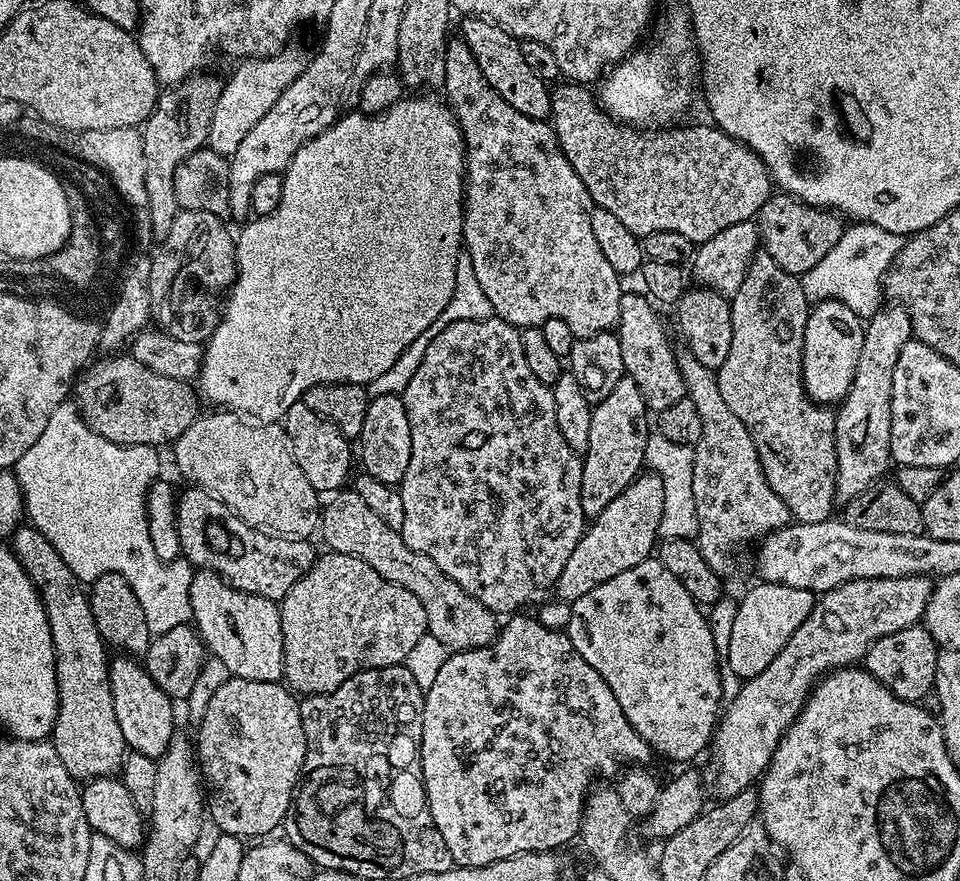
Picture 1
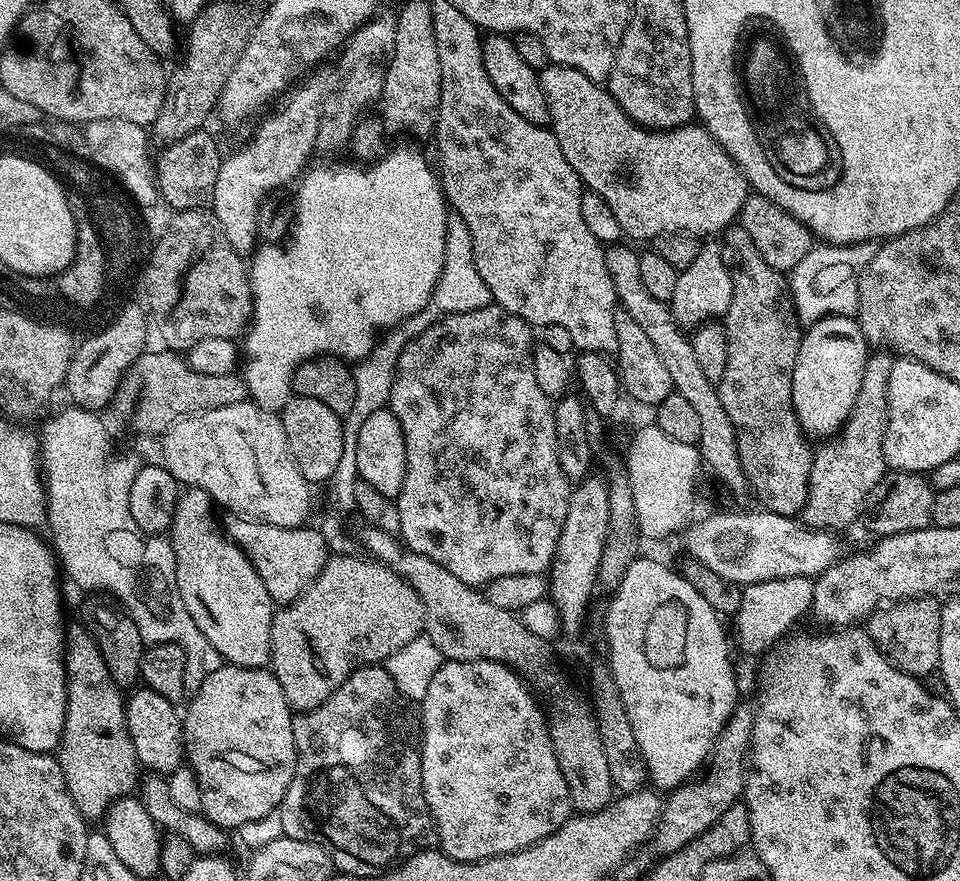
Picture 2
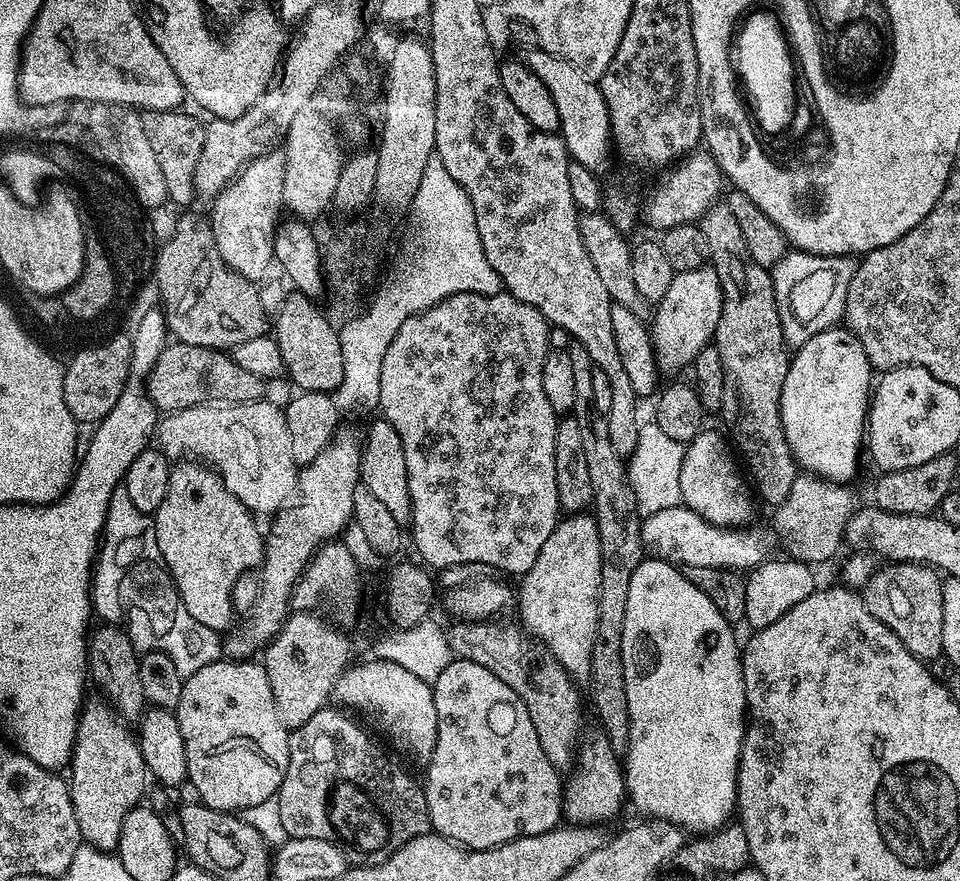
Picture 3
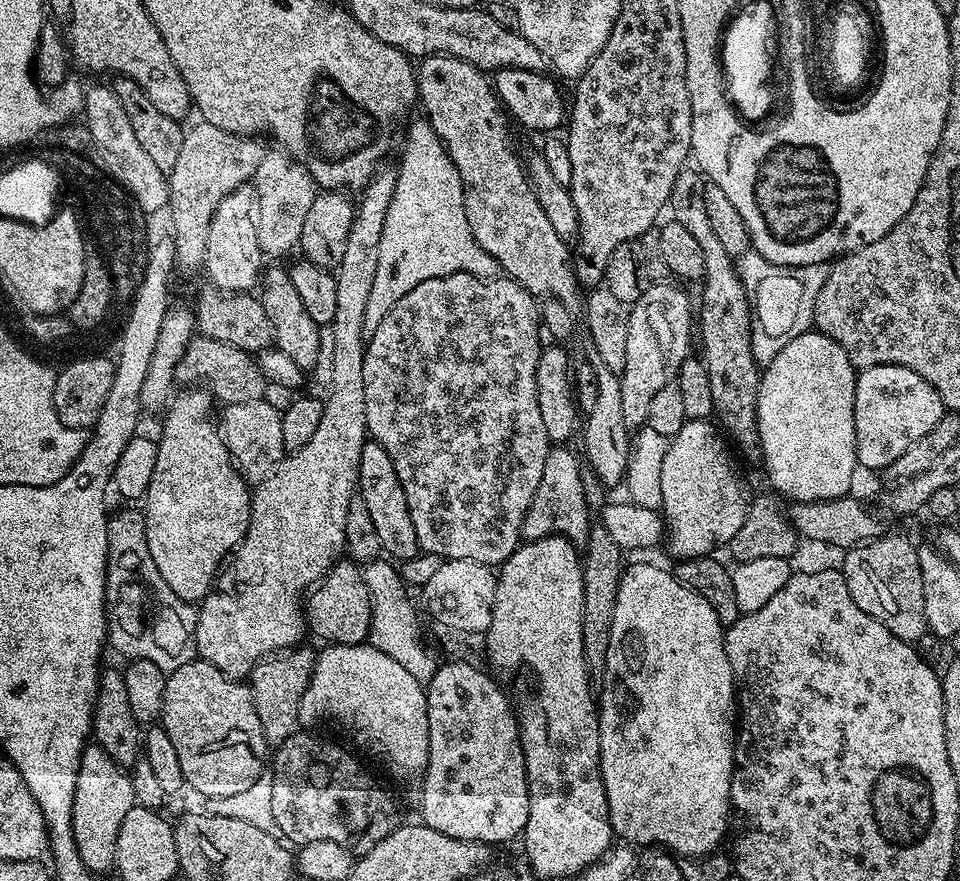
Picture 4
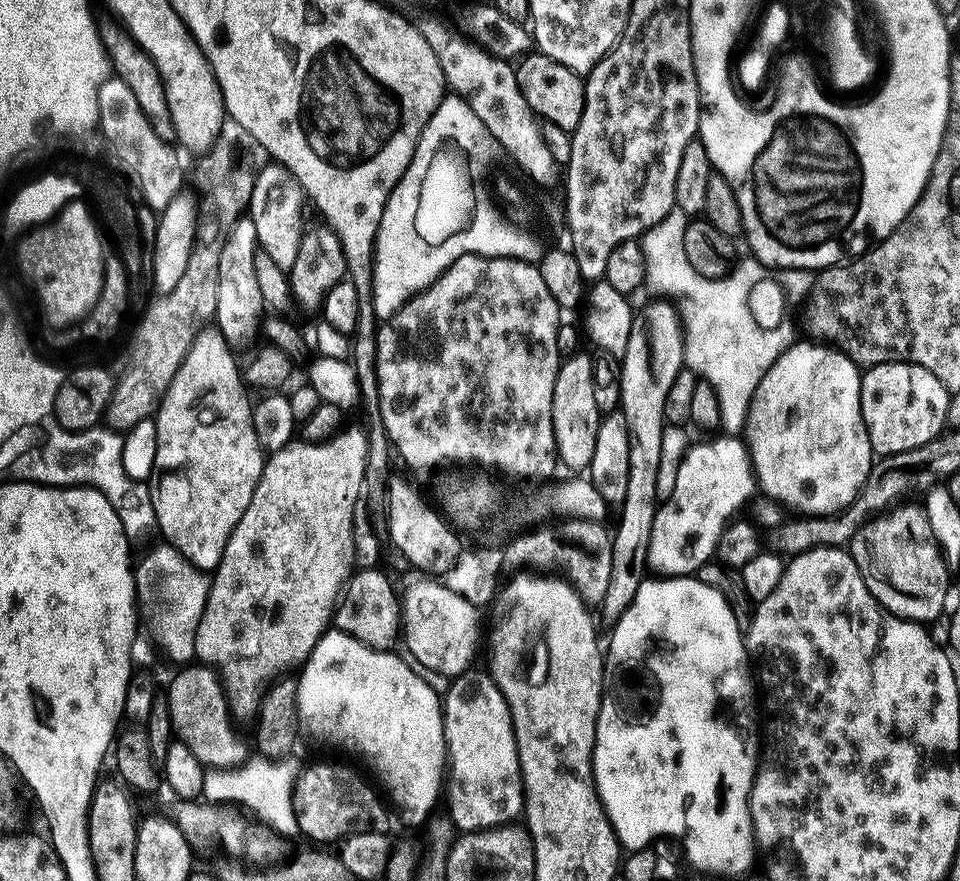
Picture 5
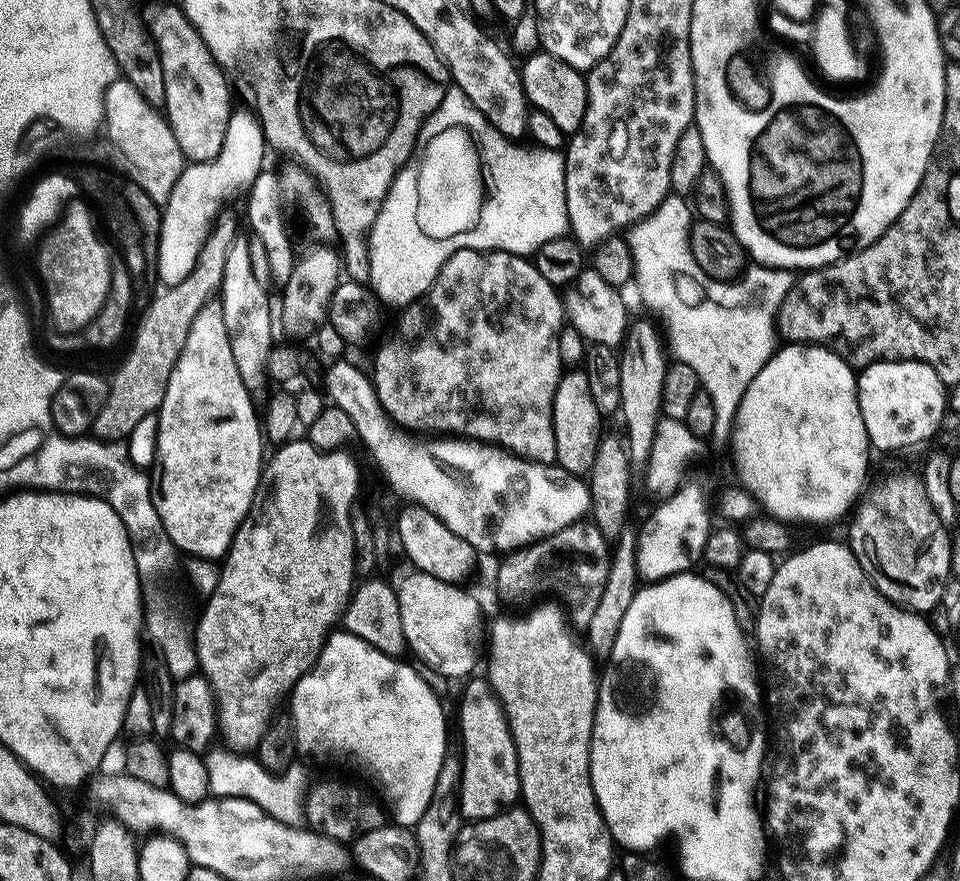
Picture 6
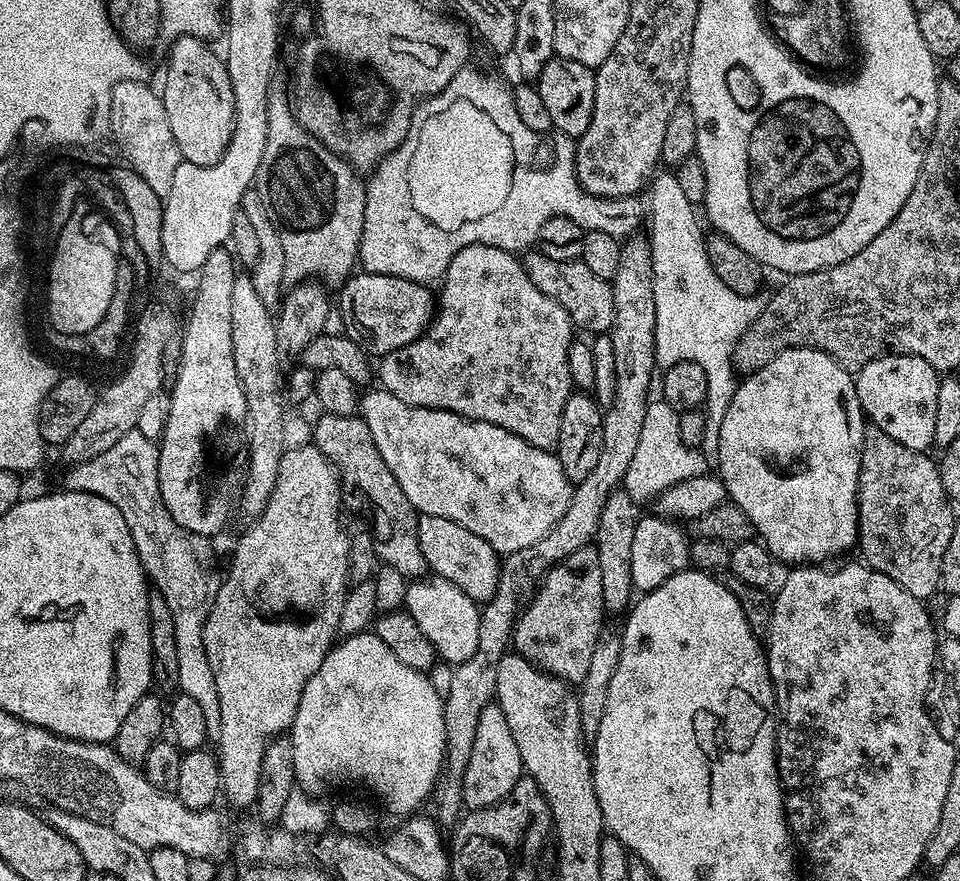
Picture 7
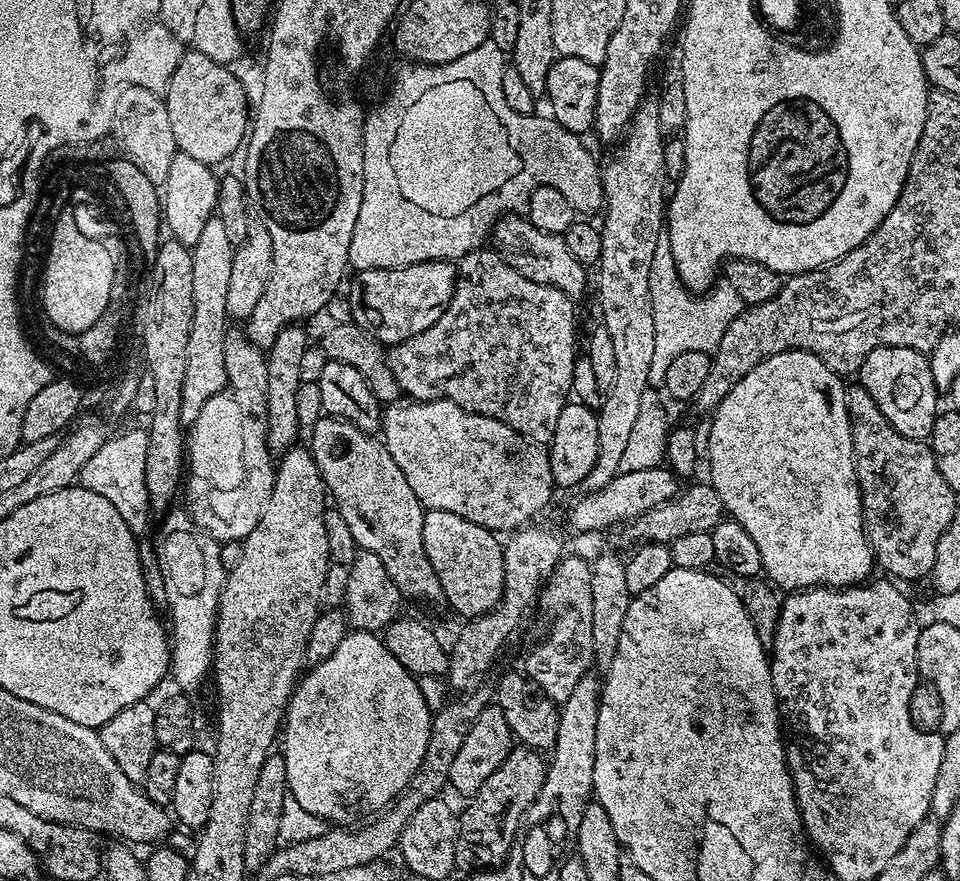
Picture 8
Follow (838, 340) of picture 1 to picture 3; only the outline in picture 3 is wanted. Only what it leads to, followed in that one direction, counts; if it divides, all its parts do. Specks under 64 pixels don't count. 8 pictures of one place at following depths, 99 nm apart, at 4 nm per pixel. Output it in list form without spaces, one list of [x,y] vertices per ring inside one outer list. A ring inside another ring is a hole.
[[[837,326],[827,328],[818,334],[814,334],[814,338],[810,338],[810,342],[806,342],[802,347],[795,349],[794,355],[788,362],[788,373],[786,374],[786,382],[782,382],[782,398],[780,399],[780,417],[782,418],[782,430],[786,434],[786,442],[792,451],[792,457],[795,458],[797,465],[805,473],[813,476],[821,476],[824,480],[833,480],[835,484],[848,484],[856,476],[856,467],[860,464],[860,452],[862,456],[862,445],[866,440],[866,413],[870,403],[870,389],[874,384],[874,369],[866,350],[862,350],[862,342],[858,342],[858,338],[853,332],[848,331],[847,327]]]

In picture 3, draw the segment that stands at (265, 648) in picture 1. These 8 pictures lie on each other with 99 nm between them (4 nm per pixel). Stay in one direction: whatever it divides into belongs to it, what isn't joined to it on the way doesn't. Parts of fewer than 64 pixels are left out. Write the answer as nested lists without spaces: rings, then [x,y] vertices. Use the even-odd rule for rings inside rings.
[[[180,462],[172,468],[166,498],[154,513],[158,548],[190,617],[216,633],[223,633],[233,627],[232,591],[240,575],[263,565],[266,540],[256,520],[254,513],[226,488],[215,468],[203,462]]]

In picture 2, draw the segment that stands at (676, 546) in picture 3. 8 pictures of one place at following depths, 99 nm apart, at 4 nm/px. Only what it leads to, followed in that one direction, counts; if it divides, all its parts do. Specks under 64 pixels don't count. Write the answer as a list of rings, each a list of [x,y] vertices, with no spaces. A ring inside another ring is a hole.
[[[759,511],[716,512],[705,520],[697,519],[682,533],[687,555],[710,566],[714,574],[730,578],[730,582],[741,586],[770,582],[774,578],[815,578],[841,559],[839,535],[822,528],[810,528],[791,516]]]

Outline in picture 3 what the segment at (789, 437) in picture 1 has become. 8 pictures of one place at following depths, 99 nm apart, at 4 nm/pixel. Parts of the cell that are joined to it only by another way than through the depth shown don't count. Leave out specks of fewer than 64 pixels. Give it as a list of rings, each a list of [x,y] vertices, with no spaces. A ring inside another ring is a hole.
[[[718,202],[706,210],[698,223],[702,234],[706,234],[710,264],[722,286],[722,310],[714,337],[714,351],[720,355],[720,372],[724,375],[718,415],[732,435],[734,448],[736,443],[740,451],[742,464],[744,459],[743,467],[755,495],[759,499],[761,496],[769,506],[775,506],[790,494],[798,465],[786,442],[780,417],[782,382],[786,382],[790,349],[779,332],[780,311],[774,296],[772,273],[750,254],[742,226],[738,226],[737,209]]]

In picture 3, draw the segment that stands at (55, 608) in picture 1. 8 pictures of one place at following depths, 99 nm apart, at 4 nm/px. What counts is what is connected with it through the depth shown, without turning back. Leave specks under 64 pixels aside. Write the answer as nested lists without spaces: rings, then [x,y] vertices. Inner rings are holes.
[[[103,698],[89,699],[80,710],[80,721],[70,761],[70,769],[72,768],[70,791],[74,818],[78,818],[81,841],[103,852],[115,853],[119,849],[122,822],[126,814],[130,814],[130,810],[145,799],[144,783],[149,783],[150,780],[150,773],[142,758],[140,741],[134,735],[133,729],[131,732],[128,728],[131,727],[117,716],[116,709]]]

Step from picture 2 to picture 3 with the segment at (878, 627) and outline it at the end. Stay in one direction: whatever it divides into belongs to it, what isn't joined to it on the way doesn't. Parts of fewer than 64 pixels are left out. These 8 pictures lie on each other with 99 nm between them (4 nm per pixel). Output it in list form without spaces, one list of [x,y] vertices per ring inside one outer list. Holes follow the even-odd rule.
[[[892,562],[881,567],[864,585],[864,605],[890,629],[919,660],[932,662],[942,653],[942,580],[937,569],[926,564]]]

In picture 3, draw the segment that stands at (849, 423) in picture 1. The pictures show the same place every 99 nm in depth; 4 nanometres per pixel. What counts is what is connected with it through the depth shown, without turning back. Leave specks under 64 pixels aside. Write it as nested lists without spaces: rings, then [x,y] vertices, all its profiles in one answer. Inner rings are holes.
[[[798,474],[790,494],[782,503],[775,505],[772,516],[772,528],[785,548],[787,555],[809,566],[817,566],[828,560],[839,548],[842,548],[846,522],[858,507],[856,496],[848,484],[835,484],[833,480],[824,480],[821,476]]]

